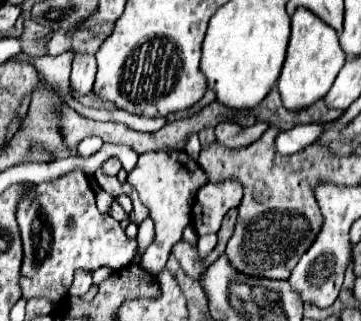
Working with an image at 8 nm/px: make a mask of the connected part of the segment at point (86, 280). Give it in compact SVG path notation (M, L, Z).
M78 272L74 284L68 290L68 296L84 296L90 290L90 286L92 286L92 274Z

